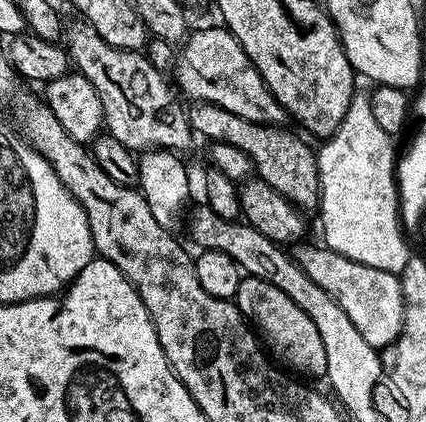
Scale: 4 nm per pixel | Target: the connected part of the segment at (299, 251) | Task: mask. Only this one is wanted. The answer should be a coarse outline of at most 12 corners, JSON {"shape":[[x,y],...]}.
{"shape":[[325,244],[295,245],[312,276],[375,348],[402,334],[402,280]]}

